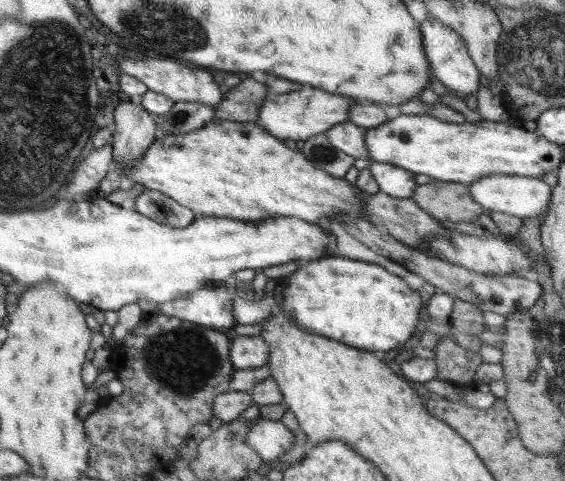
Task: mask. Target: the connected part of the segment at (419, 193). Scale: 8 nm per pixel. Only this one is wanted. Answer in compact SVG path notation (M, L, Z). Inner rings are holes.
M434 180L418 186L412 199L422 210L437 220L472 222L481 215L491 215L491 210L480 206L470 195L467 184Z

